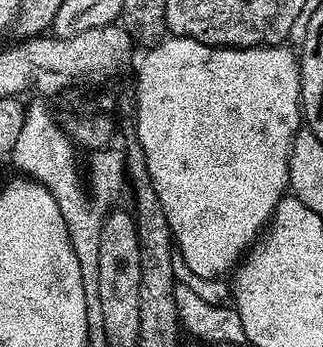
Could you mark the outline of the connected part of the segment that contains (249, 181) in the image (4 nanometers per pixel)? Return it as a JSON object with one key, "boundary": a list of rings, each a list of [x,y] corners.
{"boundary":[[[185,36],[165,38],[160,43],[151,45],[145,52],[148,53],[140,64],[140,73],[136,76],[136,92],[134,91],[135,143],[140,144],[142,154],[146,154],[150,182],[154,182],[154,190],[158,190],[158,202],[162,202],[162,210],[166,210],[166,222],[172,231],[172,239],[178,249],[179,259],[181,256],[185,266],[204,280],[212,280],[215,276],[226,275],[227,277],[241,263],[242,257],[256,243],[261,233],[267,229],[273,214],[276,213],[278,202],[284,199],[289,191],[290,150],[297,132],[302,127],[300,61],[297,53],[293,49],[291,52],[288,46],[215,48],[206,46],[202,42],[194,42]]]}

